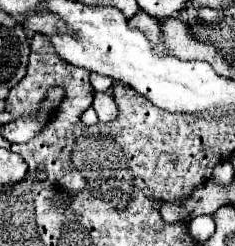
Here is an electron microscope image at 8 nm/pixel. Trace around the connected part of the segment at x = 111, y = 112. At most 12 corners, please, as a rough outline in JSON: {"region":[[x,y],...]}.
{"region":[[96,92],[92,107],[101,123],[119,115],[117,103],[107,92]]}

